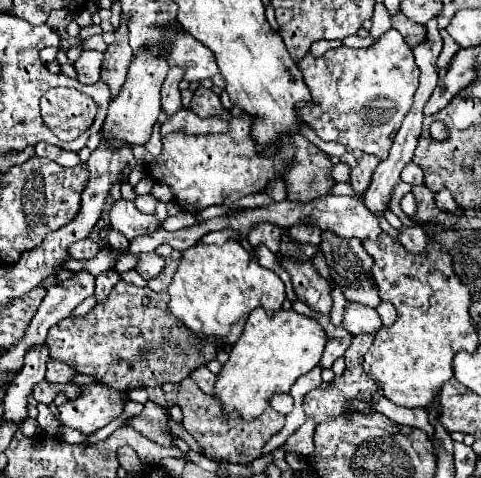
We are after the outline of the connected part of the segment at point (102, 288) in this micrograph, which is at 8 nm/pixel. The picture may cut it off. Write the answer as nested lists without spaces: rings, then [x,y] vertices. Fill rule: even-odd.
[[[106,271],[106,273],[100,273],[100,277],[96,279],[96,301],[106,299],[106,295],[110,293],[110,289],[114,287],[114,283],[120,279],[120,275],[116,271]]]

